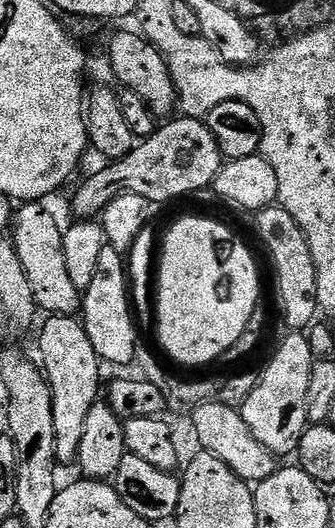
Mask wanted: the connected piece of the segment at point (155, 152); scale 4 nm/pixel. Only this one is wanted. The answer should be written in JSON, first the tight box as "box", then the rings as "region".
{"box":[72,116,224,220],"region":[[[179,116],[168,122],[141,140],[127,157],[104,165],[77,189],[72,199],[72,211],[77,220],[101,216],[106,205],[120,195],[146,197],[153,205],[160,205],[209,188],[215,182],[224,158],[207,122],[188,116]]]}

